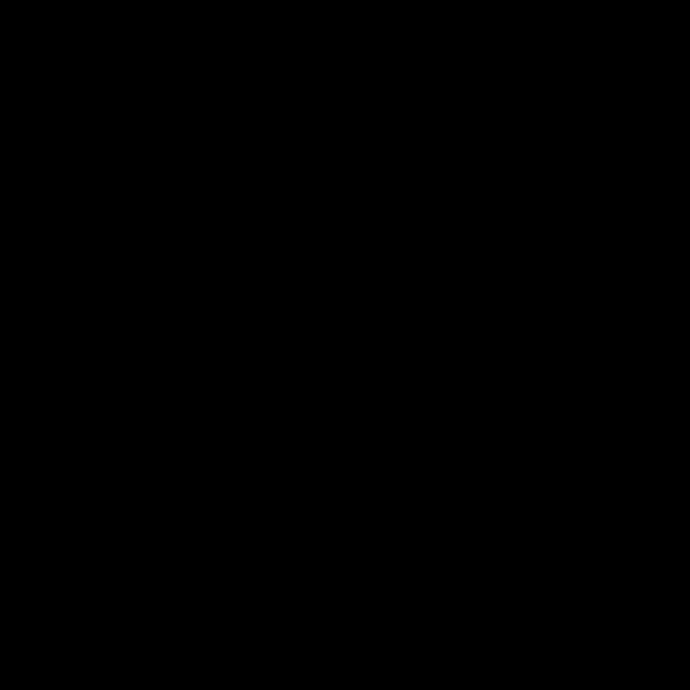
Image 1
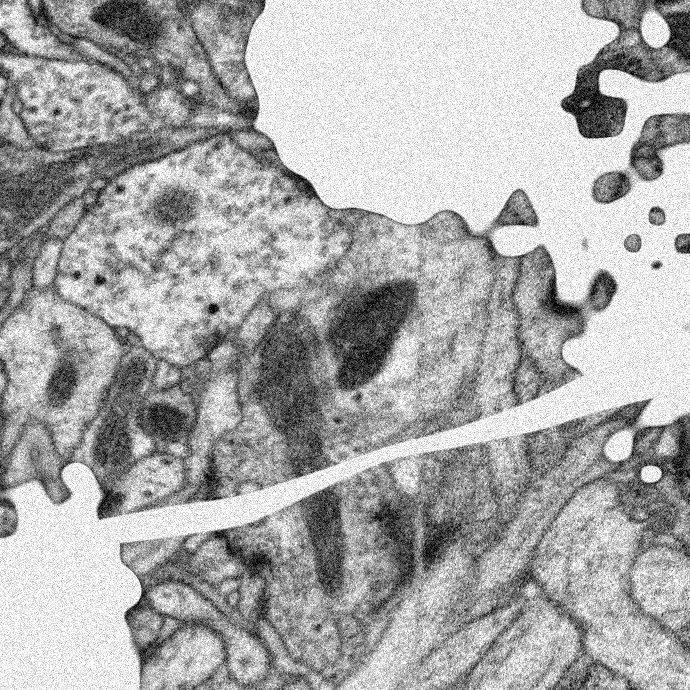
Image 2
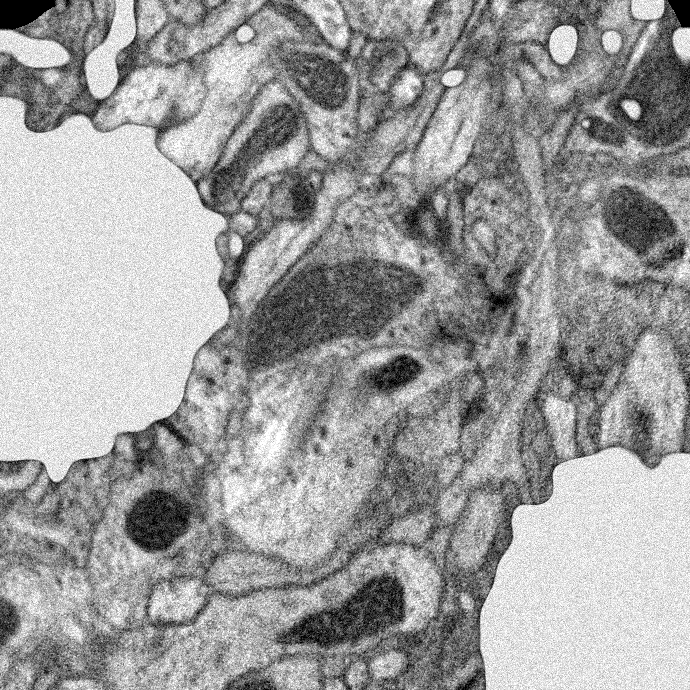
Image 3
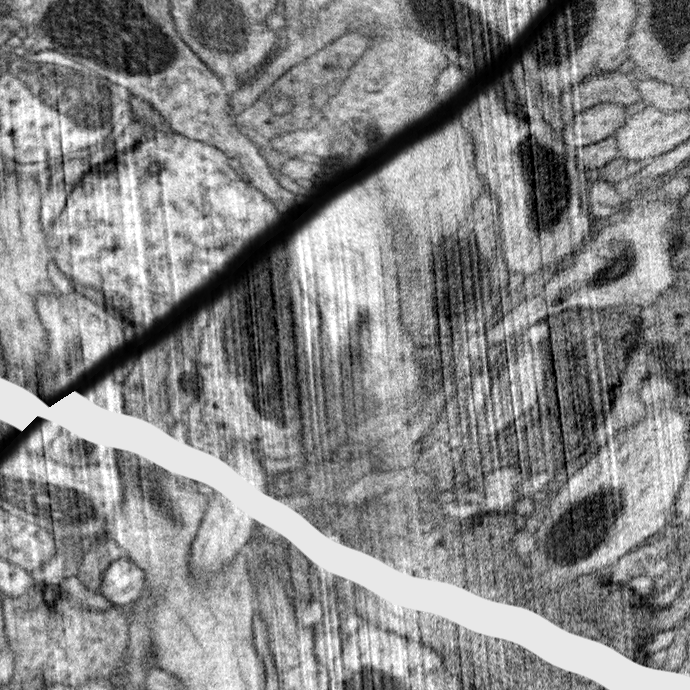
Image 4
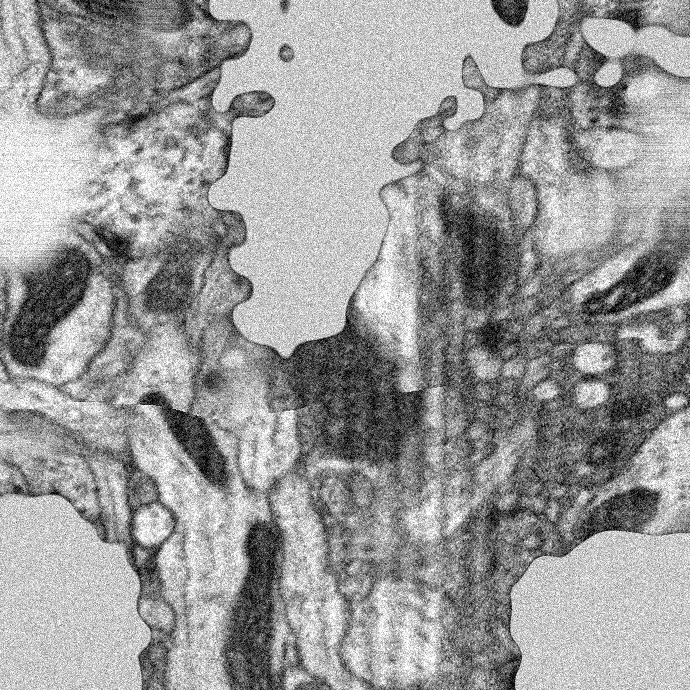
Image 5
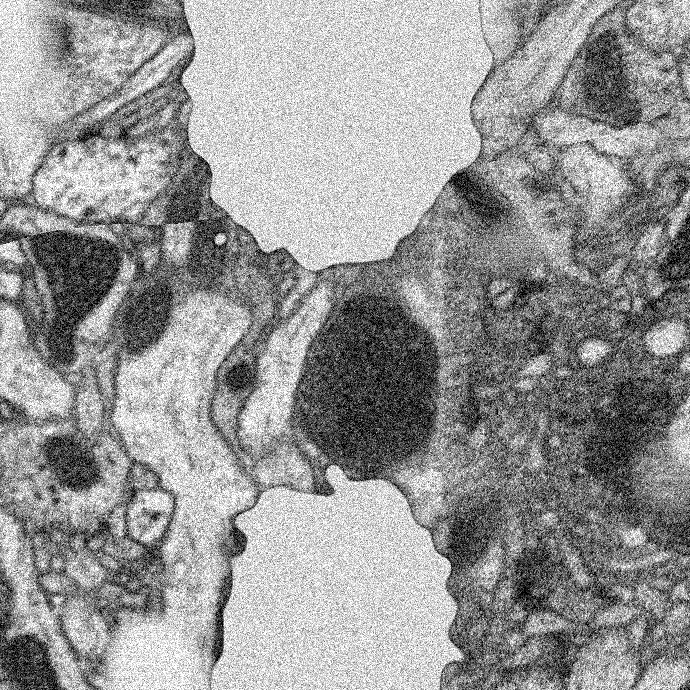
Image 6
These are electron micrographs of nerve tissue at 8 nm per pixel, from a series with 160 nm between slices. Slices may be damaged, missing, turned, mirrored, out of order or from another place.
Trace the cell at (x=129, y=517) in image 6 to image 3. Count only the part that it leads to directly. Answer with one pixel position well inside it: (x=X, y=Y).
(x=407, y=86)

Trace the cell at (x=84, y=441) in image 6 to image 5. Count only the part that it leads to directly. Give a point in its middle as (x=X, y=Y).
(x=63, y=483)

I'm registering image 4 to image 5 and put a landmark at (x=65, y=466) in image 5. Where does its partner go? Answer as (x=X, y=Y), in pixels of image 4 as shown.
(x=17, y=521)

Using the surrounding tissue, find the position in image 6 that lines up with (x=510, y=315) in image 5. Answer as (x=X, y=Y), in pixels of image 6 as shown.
(x=538, y=311)

